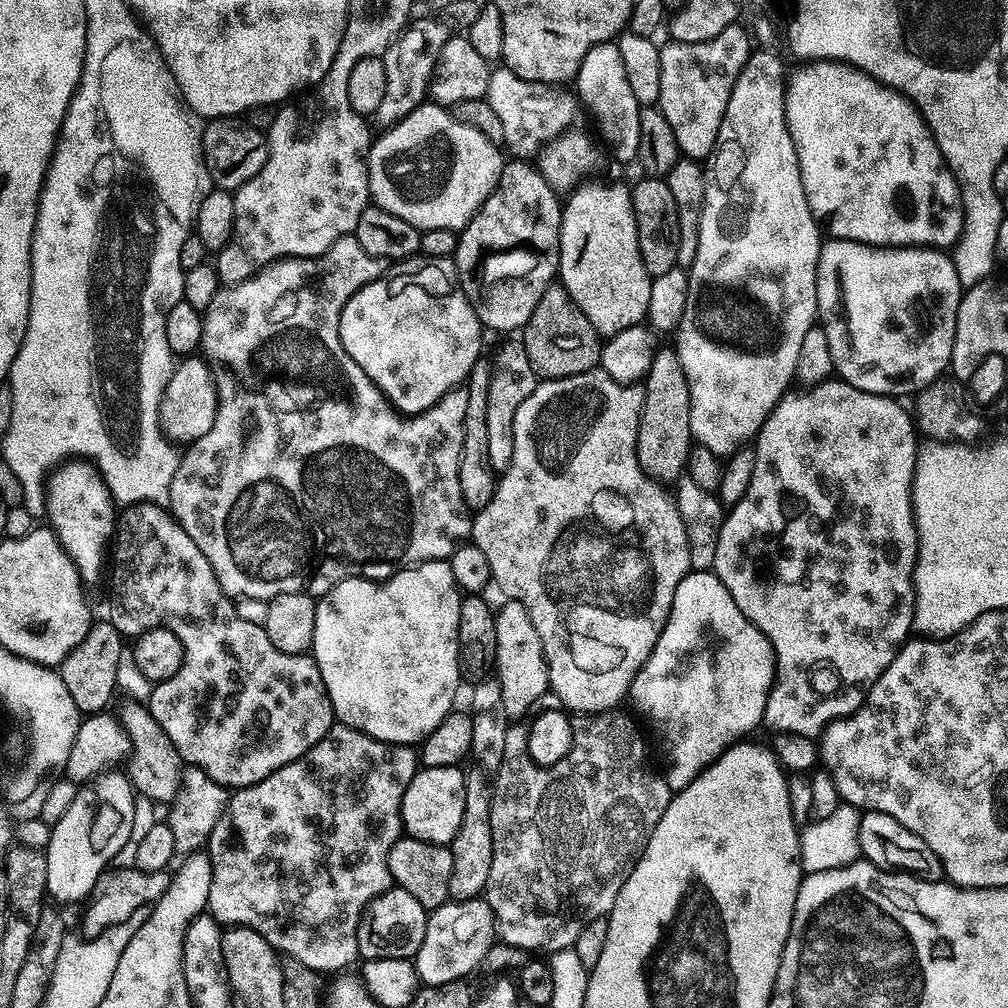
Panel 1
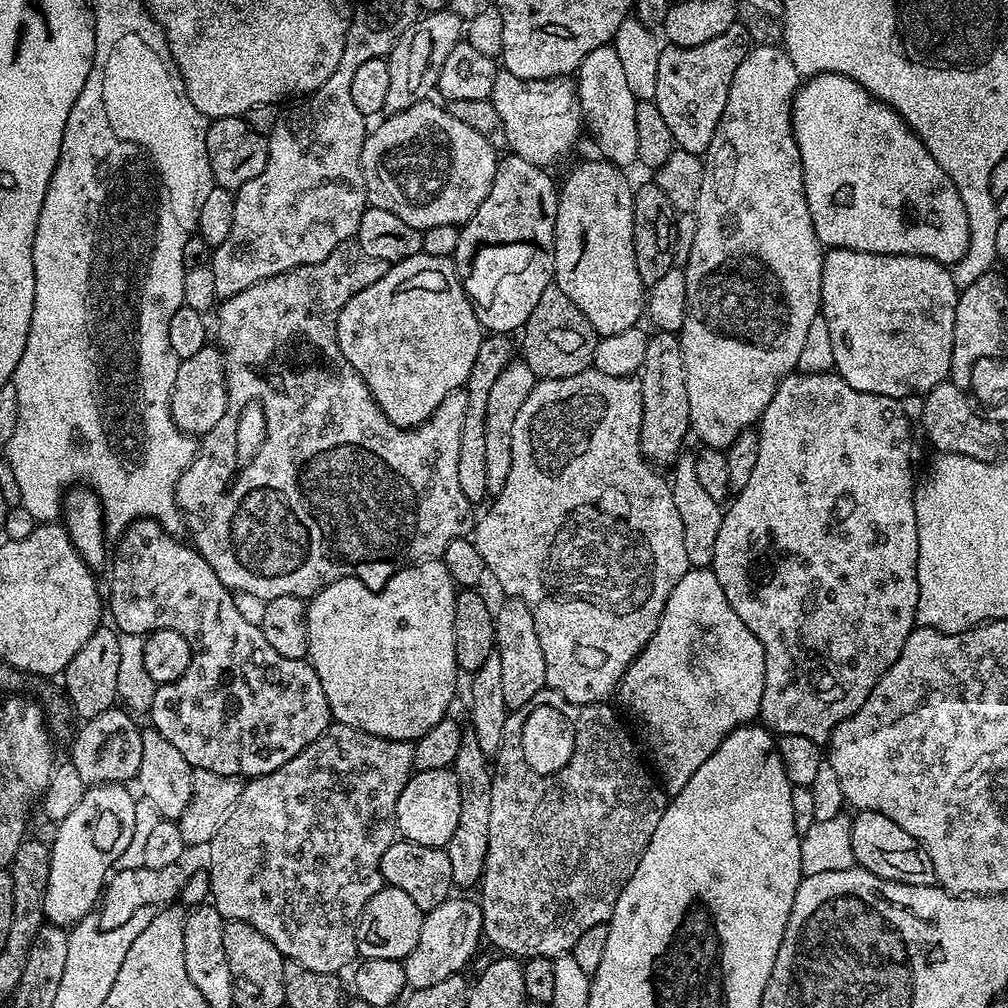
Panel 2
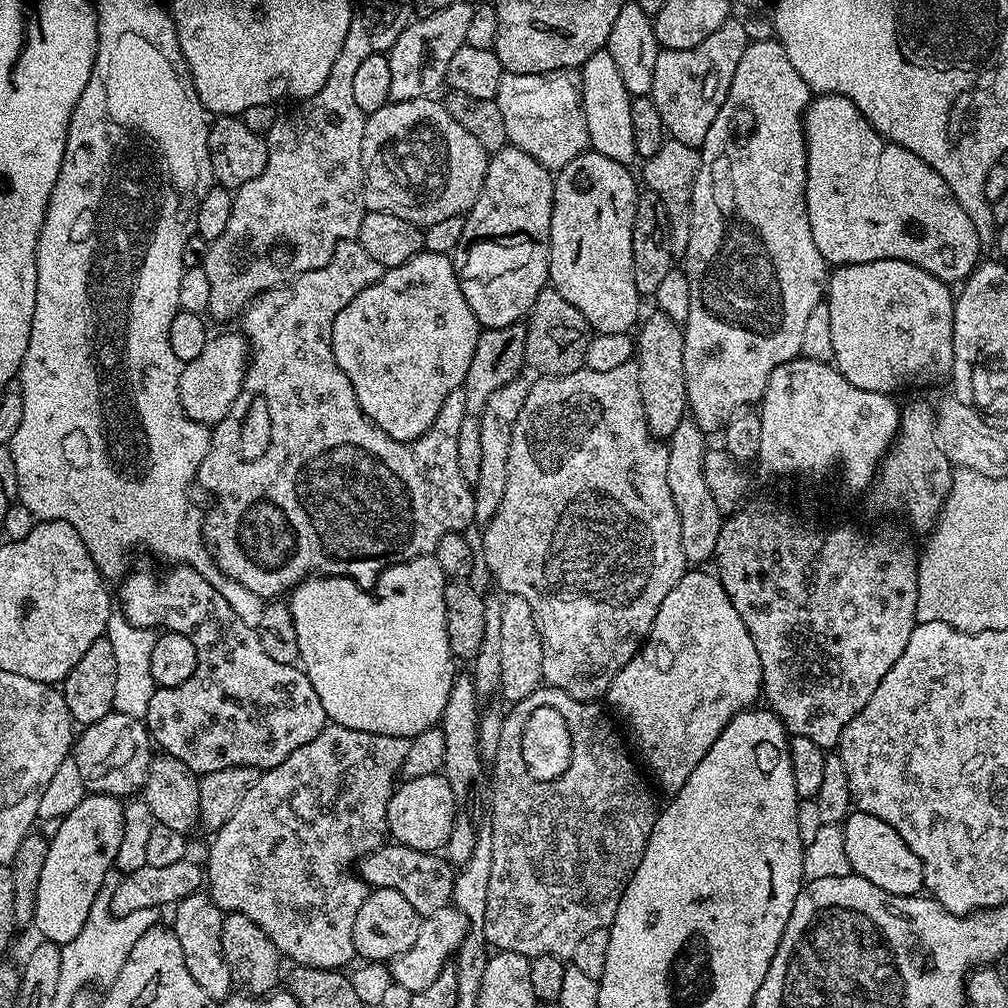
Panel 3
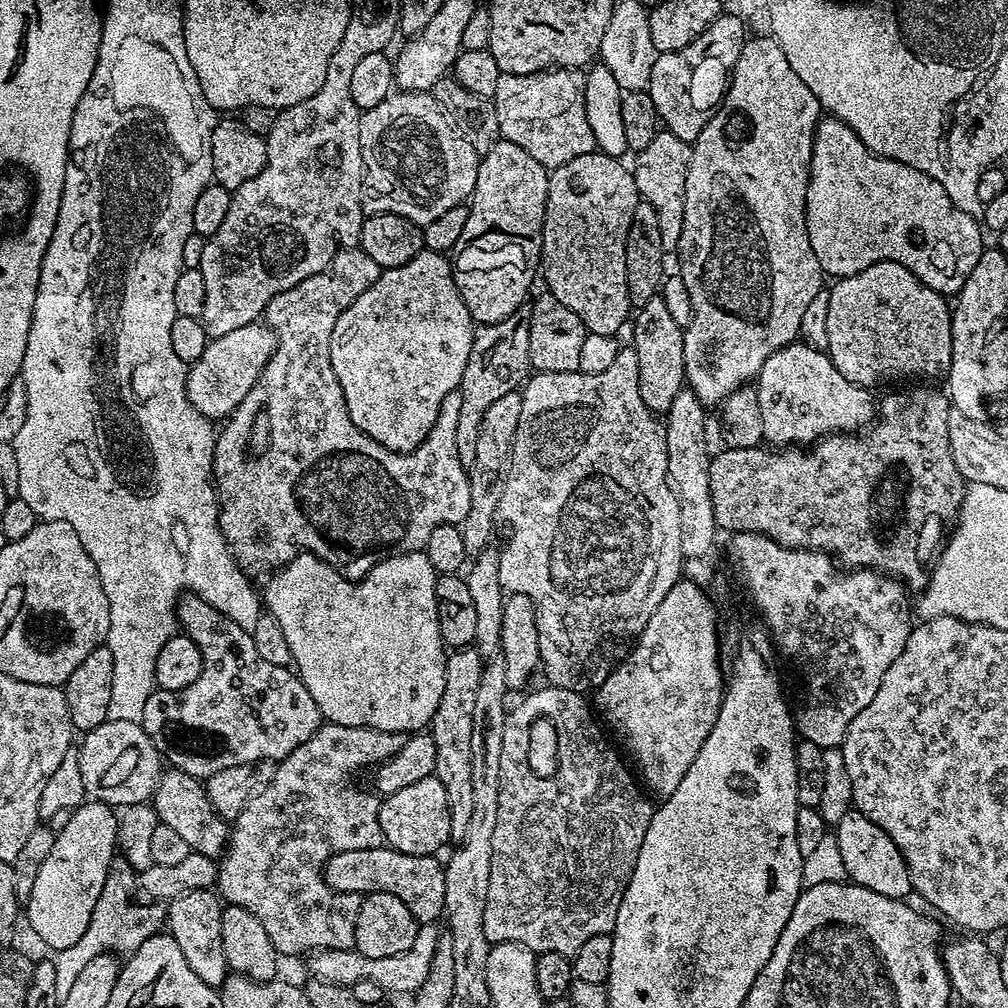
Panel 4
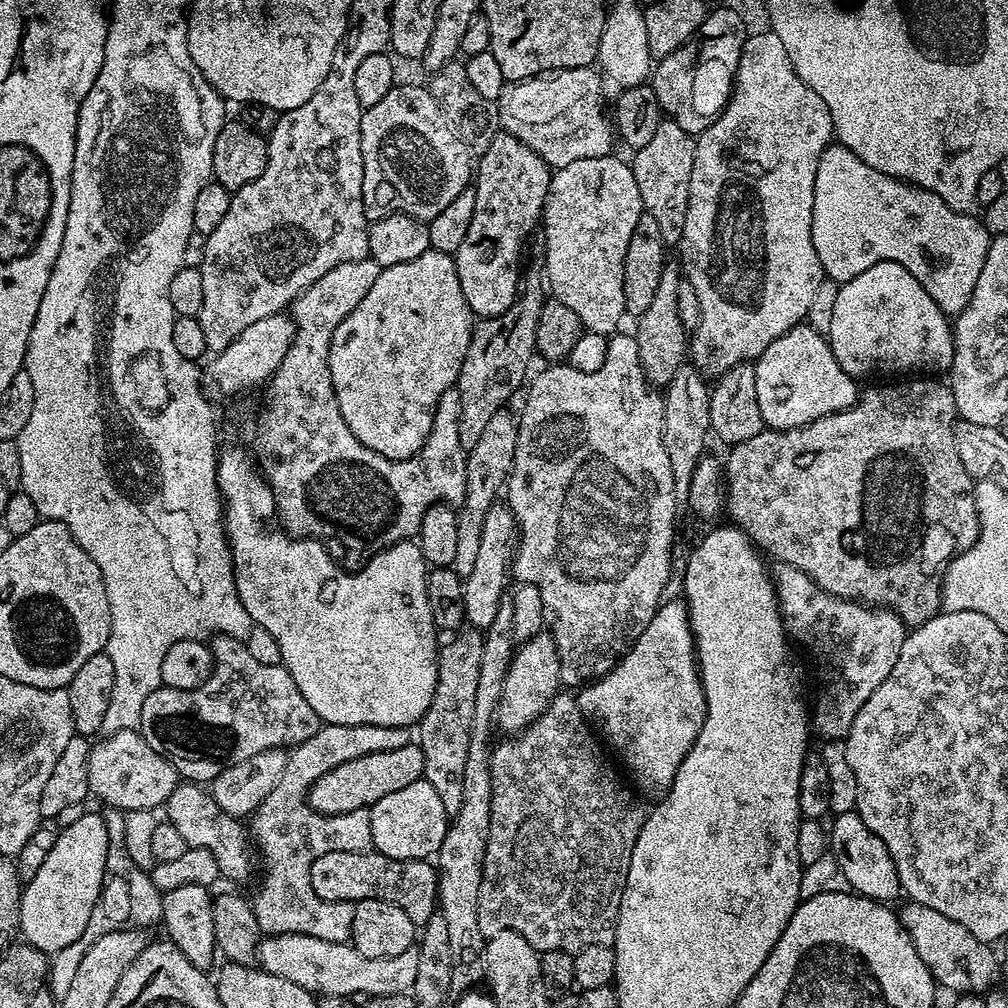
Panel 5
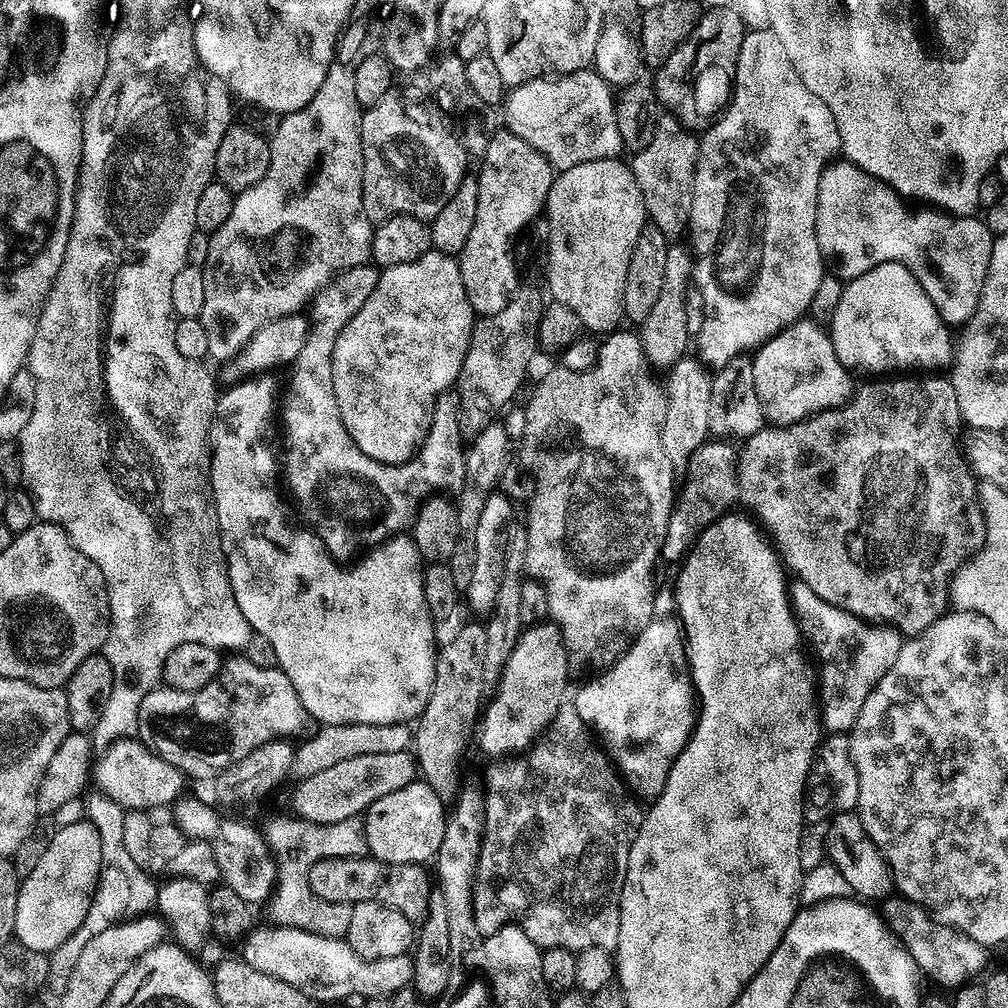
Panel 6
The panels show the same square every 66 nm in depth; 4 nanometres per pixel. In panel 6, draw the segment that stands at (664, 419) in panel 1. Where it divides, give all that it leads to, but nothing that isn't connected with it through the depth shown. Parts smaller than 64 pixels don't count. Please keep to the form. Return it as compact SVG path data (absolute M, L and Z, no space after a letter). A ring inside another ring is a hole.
M680 242L669 243L666 250L666 274L662 278L662 290L658 294L658 302L654 302L650 314L646 314L644 323L638 328L638 335L649 364L661 370L671 368L672 364L678 362L690 348L690 337L686 330L686 306L694 257L685 245L683 248L676 243Z

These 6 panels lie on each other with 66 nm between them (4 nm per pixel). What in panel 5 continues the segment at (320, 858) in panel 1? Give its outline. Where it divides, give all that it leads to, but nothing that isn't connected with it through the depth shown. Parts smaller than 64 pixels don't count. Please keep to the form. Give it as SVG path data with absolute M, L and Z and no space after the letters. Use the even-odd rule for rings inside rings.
M324 724L313 736L306 738L306 742L295 745L288 752L288 765L282 770L282 778L278 778L278 786L266 794L250 817L250 836L258 849L259 859L260 856L264 859L264 889L254 896L261 933L281 936L289 932L339 944L351 941L355 903L318 898L314 886L310 886L310 866L327 852L369 851L372 848L370 811L359 808L346 814L324 816L313 812L308 805L308 791L322 774L342 766L342 762L382 750L398 750L398 746L410 743L408 735L409 729L398 726Z

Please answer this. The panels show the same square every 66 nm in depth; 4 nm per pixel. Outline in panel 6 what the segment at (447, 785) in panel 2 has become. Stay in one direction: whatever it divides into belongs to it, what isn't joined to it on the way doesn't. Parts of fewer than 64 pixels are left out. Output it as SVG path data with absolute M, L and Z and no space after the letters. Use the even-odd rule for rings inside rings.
M413 782L402 786L402 790L394 790L394 794L378 798L378 802L364 811L362 819L368 855L373 860L427 865L442 845L449 817L446 815L445 801L429 784Z

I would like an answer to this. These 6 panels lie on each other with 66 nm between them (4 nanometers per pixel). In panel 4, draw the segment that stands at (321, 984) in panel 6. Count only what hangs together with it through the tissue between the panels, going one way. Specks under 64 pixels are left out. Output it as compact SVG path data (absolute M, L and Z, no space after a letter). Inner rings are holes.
M435 923L420 924L416 930L414 946L410 950L402 950L402 954L394 954L394 958L366 958L359 952L317 952L311 957L312 973L317 980L329 980L335 984L356 984L359 980L370 979L378 984L385 993L408 992L415 994L426 982L430 974L430 966L436 957L437 948L441 947L440 932Z

